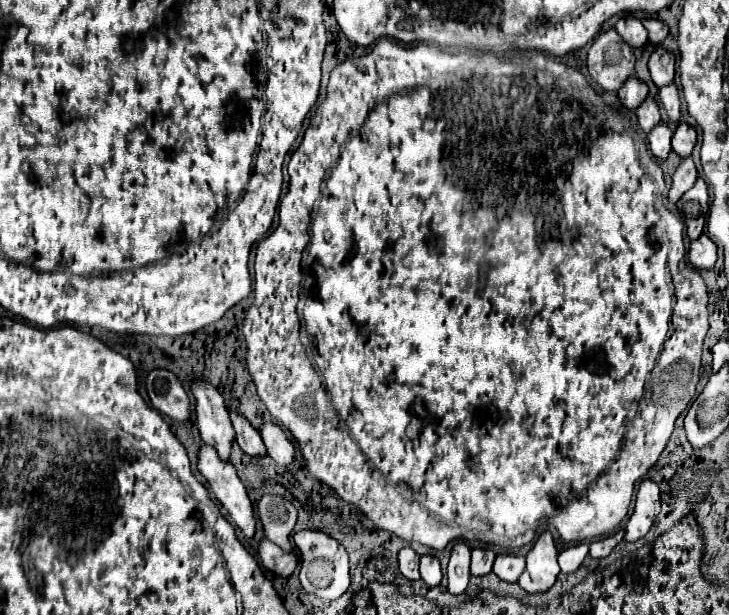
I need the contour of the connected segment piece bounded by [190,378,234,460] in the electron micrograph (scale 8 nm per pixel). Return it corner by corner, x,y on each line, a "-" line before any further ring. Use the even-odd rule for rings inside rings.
194,378
190,382
190,390
194,396
194,416
200,438
212,444
222,460
228,460
234,440
234,428
230,424
222,394
204,378

